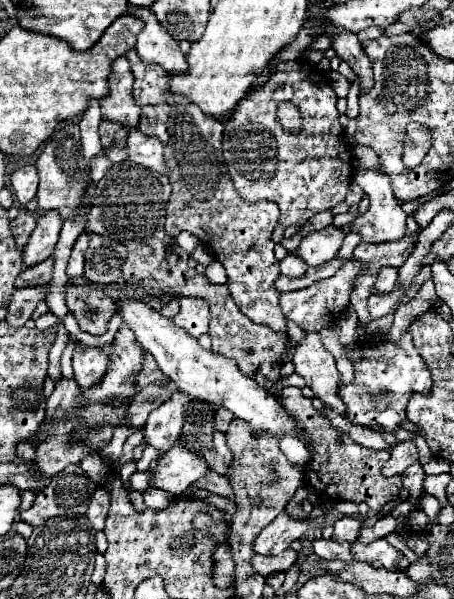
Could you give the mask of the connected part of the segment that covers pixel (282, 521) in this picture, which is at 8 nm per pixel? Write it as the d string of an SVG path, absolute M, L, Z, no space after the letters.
M282 512L256 536L254 552L280 554L290 546L292 540L302 538L308 532L308 526L308 518L292 518L286 512Z

